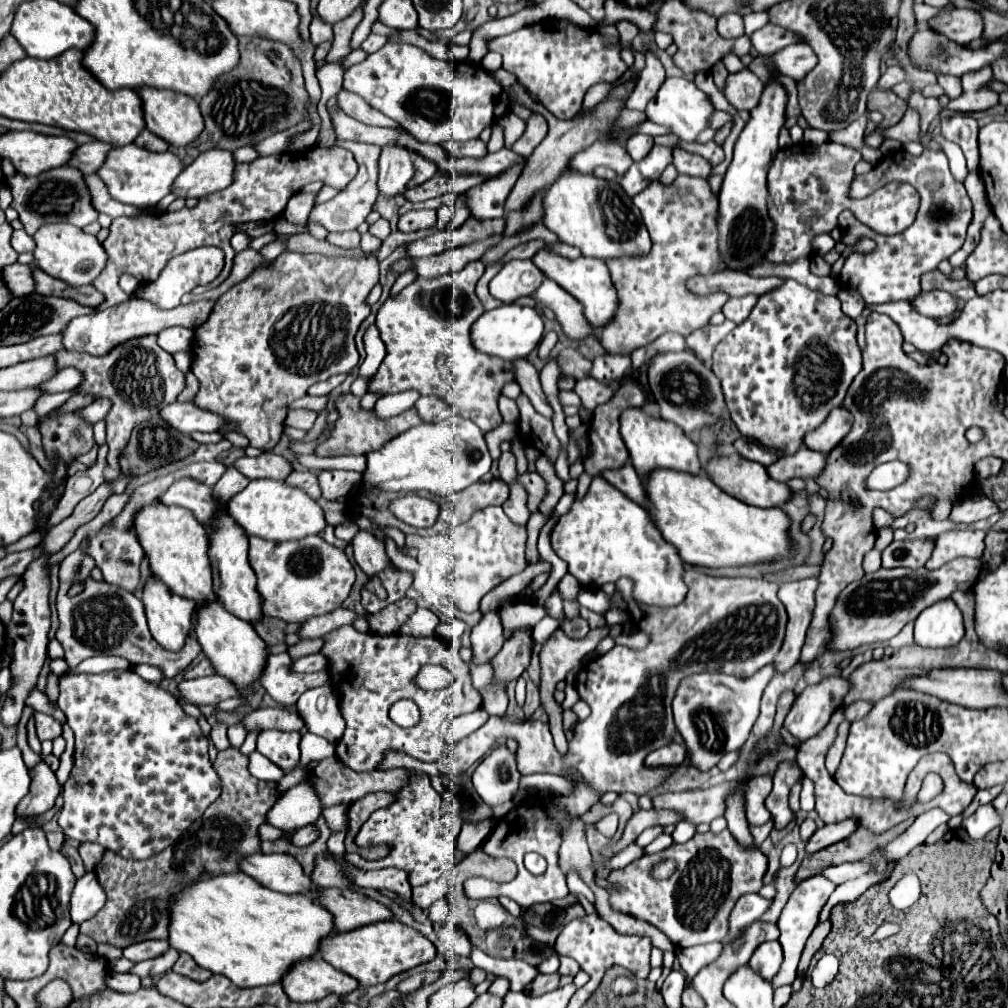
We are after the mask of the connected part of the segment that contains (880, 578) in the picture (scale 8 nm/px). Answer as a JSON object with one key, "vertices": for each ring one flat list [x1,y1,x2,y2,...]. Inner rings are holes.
{"vertices":[[956,557,936,571,928,569,878,569,850,583,838,597,832,611,834,639,830,649,856,649,868,643,882,643,892,639,908,621,914,621,926,607,940,599,948,599,958,589,972,589,982,569,980,559]]}

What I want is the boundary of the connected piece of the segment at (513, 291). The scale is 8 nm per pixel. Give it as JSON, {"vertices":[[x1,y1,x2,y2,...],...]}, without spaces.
{"vertices":[[508,261,490,281,490,293,502,303,514,303,518,297,532,295,546,275,532,261]]}

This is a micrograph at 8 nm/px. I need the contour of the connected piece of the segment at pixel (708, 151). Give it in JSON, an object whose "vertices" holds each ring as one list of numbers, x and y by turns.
{"vertices":[[678,139,676,147,686,149,686,151,692,151,692,153,698,153,698,155,704,155,714,167,718,165,718,163,714,163,714,161,722,161,722,159,724,159,724,155,720,153,722,149,720,149,714,141,710,141,710,143,706,143,706,145,698,145,698,143,680,143,680,139]]}

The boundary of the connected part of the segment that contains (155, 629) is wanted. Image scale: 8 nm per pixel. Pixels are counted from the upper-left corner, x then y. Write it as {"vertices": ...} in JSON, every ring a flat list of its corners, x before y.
{"vertices":[[150,577,144,583,144,589,142,589,142,603,144,603,144,609,146,609,148,627,150,627,152,637,168,651,182,649,184,639,192,631,192,613,194,613,194,607,196,607,194,601,172,593,158,577]]}

